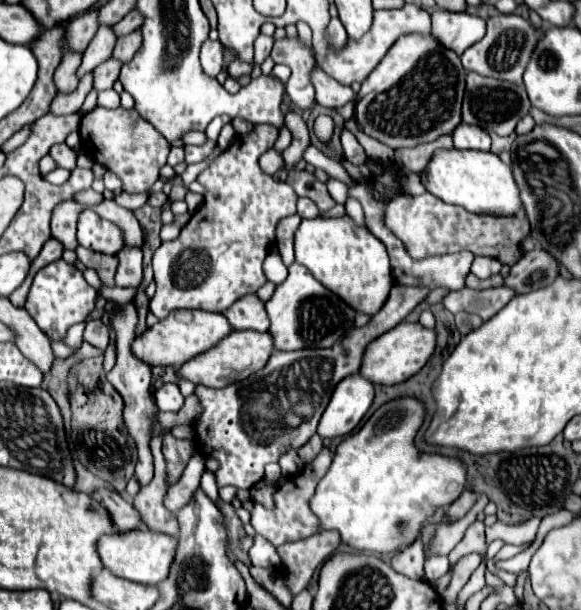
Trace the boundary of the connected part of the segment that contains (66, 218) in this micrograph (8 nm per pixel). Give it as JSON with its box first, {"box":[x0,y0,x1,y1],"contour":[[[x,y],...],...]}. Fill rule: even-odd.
{"box":[52,202,96,250],"contour":[[[62,202],[52,212],[52,236],[56,240],[60,240],[70,250],[74,250],[78,246],[78,242],[76,242],[76,222],[78,222],[78,216],[82,214],[82,210],[86,210],[86,208],[96,210],[94,206],[88,206],[88,204]]]}

